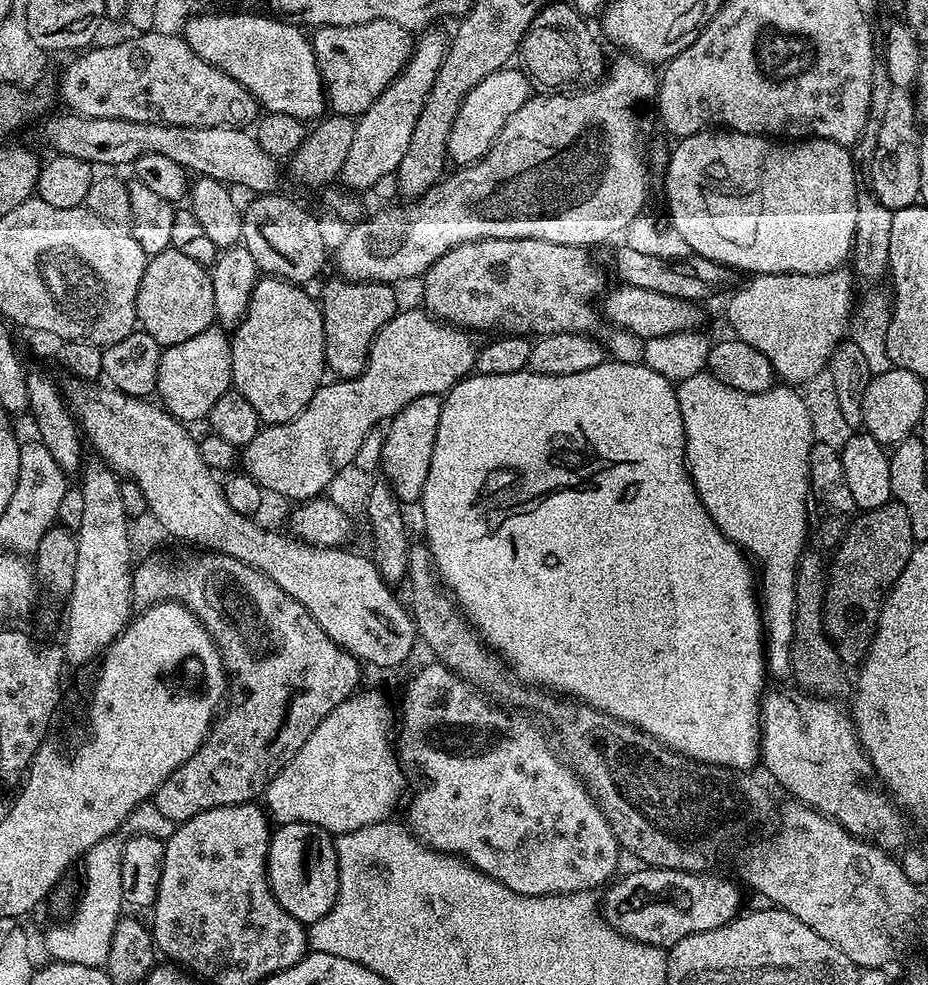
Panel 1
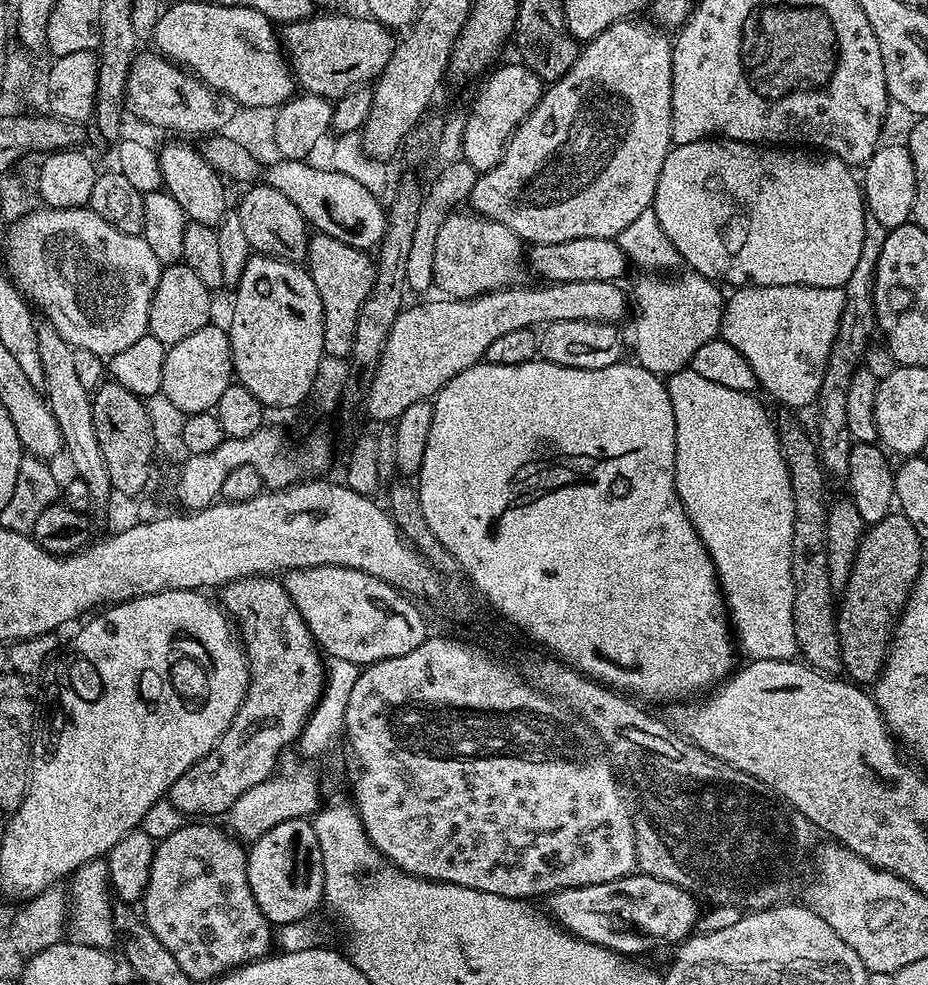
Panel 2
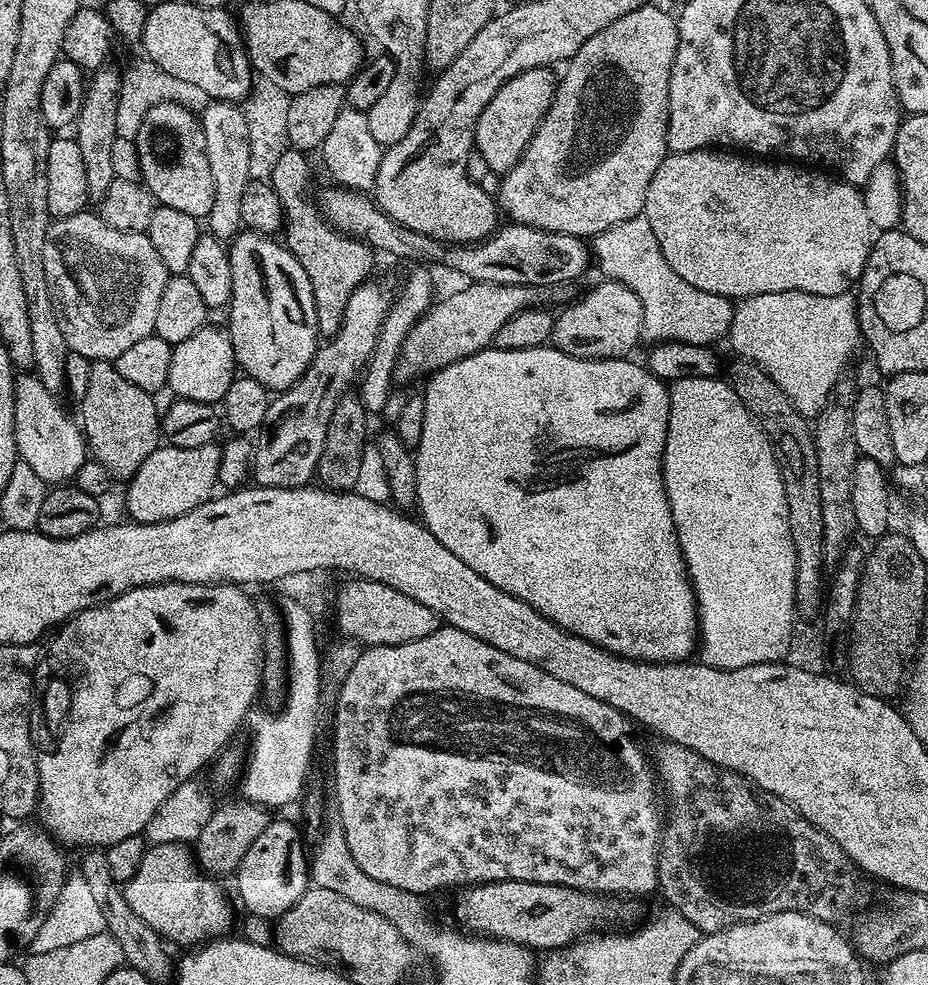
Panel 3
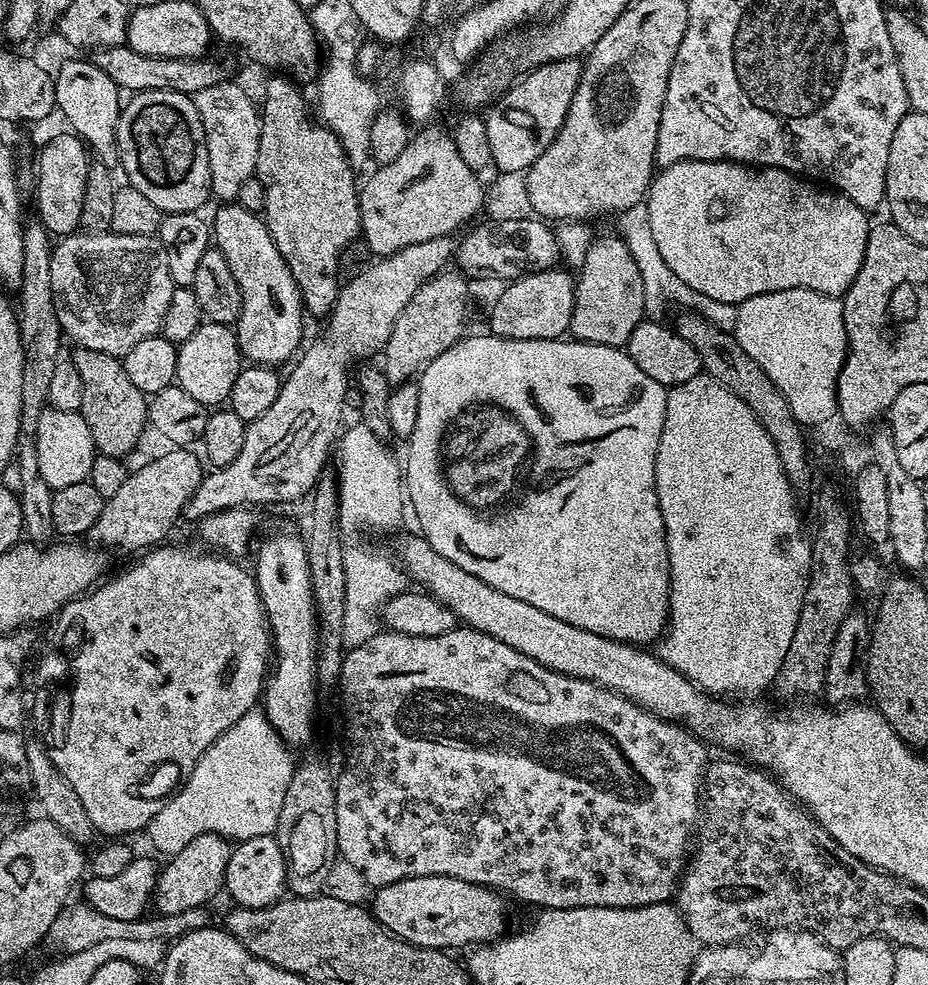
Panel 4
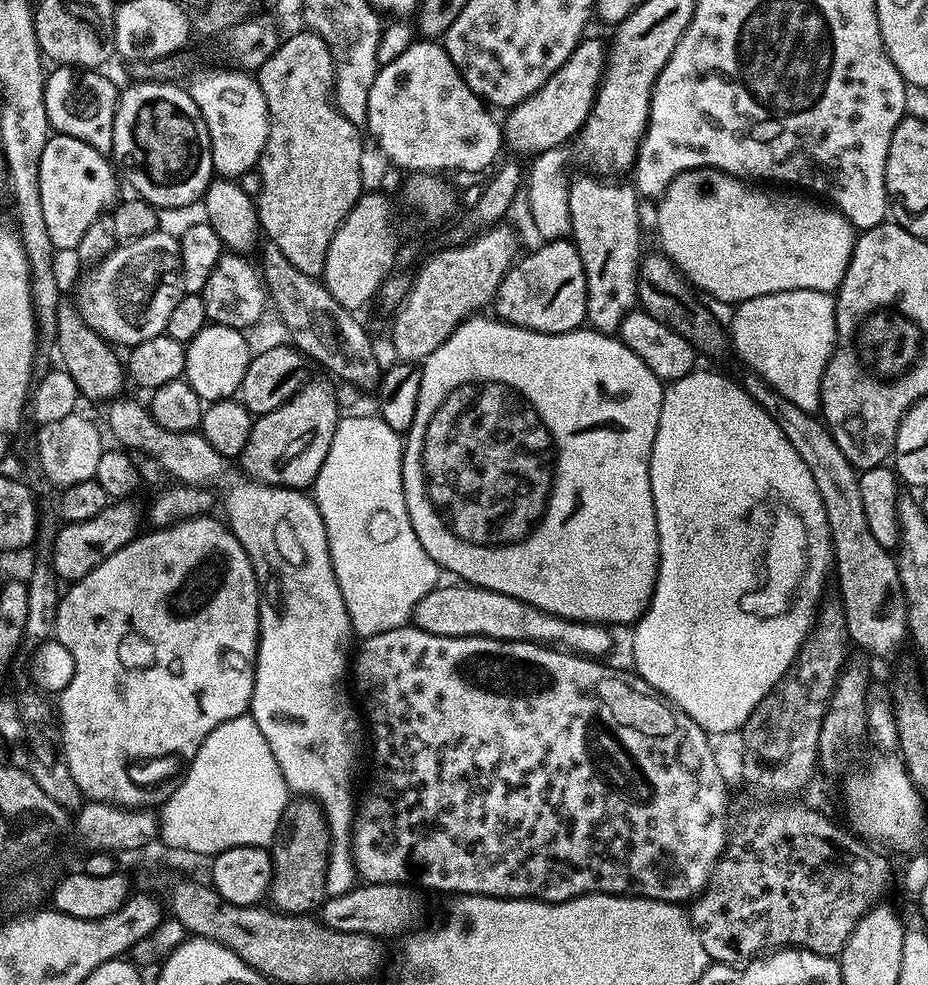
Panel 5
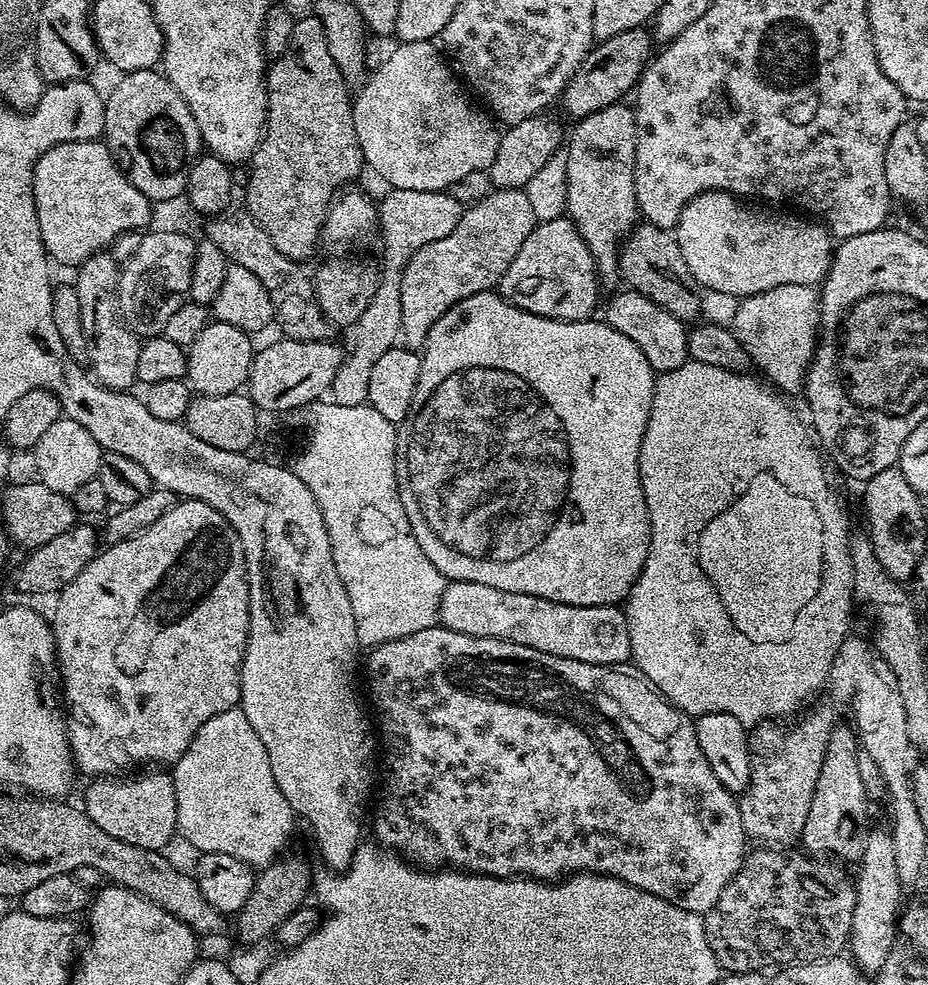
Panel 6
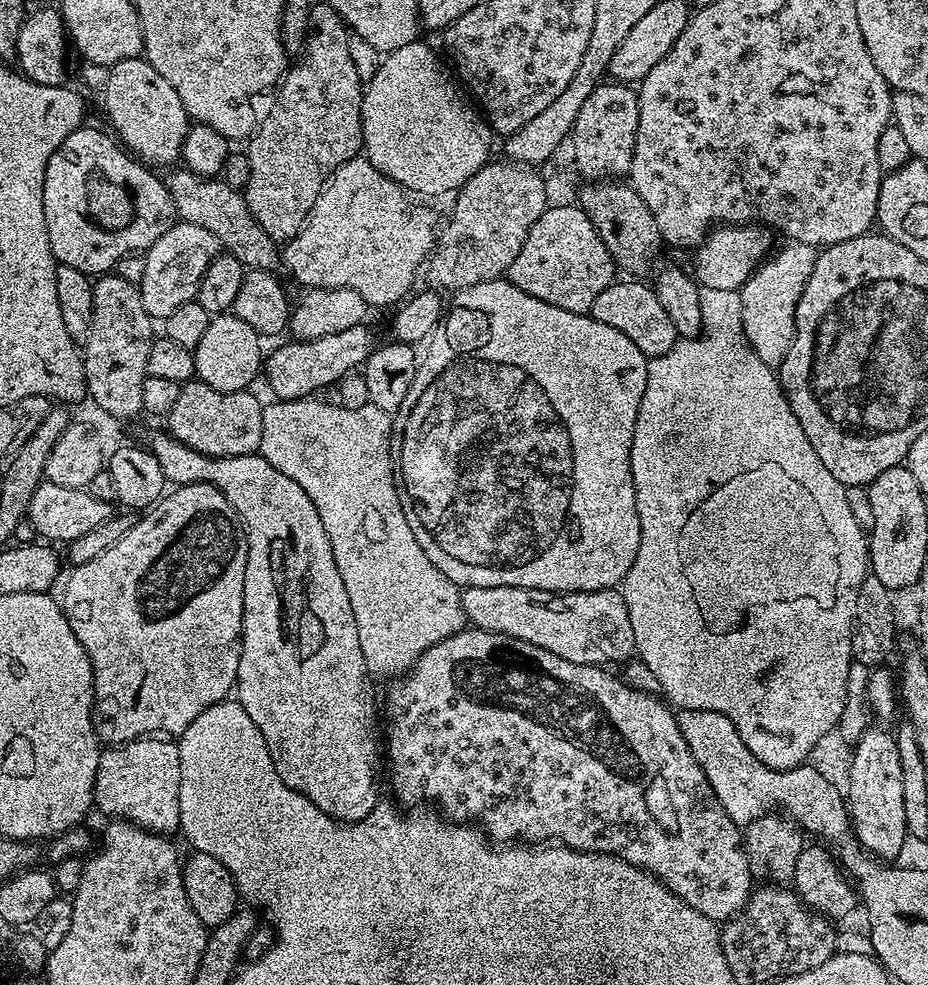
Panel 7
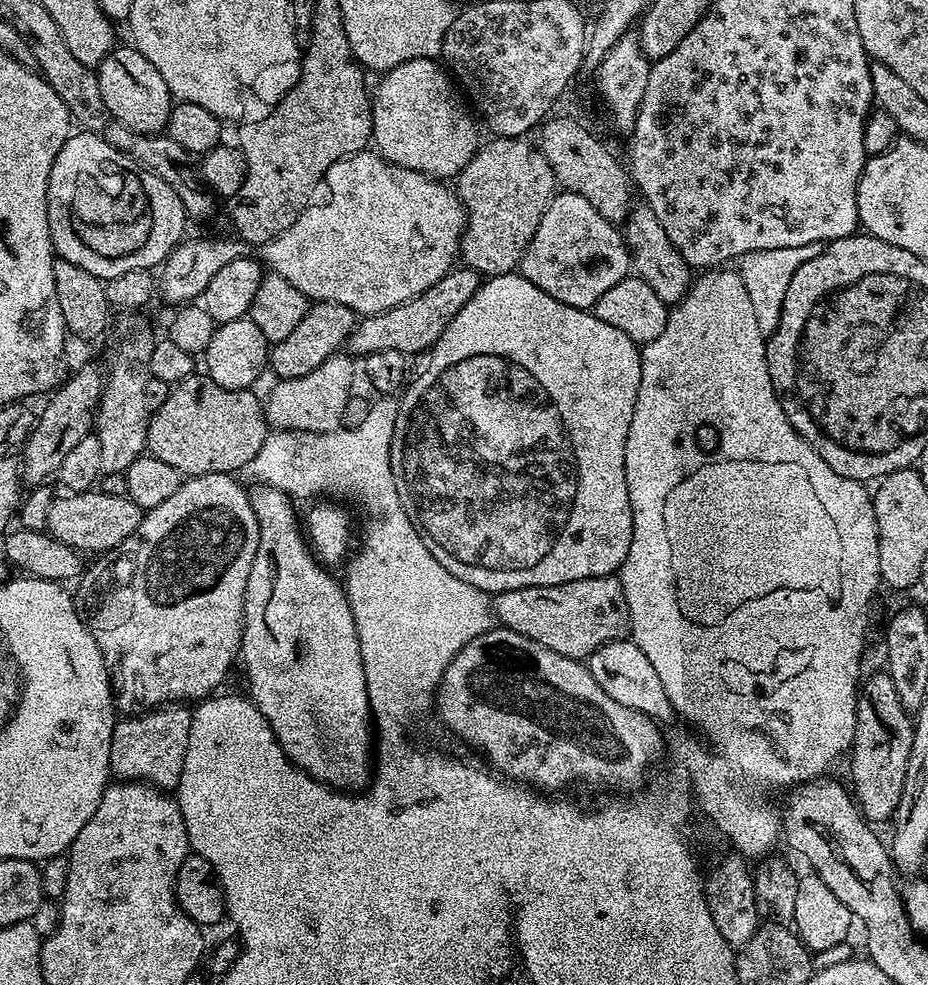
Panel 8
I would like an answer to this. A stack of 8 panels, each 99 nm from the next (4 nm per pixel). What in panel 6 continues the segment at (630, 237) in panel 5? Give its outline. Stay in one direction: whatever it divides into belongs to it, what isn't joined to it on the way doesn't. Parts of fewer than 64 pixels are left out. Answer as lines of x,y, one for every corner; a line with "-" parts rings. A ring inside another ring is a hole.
617,102
575,121
576,129
566,140
569,154
566,171
566,216
582,234
582,242
596,263
596,275
601,281
616,280
620,270
620,246
625,236
638,223
636,191
634,190
634,154
636,153
636,114
627,103

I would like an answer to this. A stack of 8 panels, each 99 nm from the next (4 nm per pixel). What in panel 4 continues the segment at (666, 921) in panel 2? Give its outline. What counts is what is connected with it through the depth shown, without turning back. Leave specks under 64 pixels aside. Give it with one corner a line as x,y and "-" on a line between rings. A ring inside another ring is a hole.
422,875
377,889
370,903
373,916
401,940
424,949
453,951
468,944
478,946
499,939
506,924
503,895
481,884
464,882
450,875

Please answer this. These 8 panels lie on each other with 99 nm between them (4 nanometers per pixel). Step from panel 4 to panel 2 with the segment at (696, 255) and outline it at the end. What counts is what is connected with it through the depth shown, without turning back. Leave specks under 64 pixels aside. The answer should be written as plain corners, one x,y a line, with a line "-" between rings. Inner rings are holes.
705,138
689,144
673,146
666,154
666,162
662,162
662,174
658,174
658,186
652,199
658,222
667,238
677,247
681,261
693,273
704,275
708,280
731,286
814,286
815,288
843,288
844,283
854,274
854,266
858,266
858,258
862,254
862,238
864,237
864,217
866,215
864,194
861,181
853,169
836,156
812,154
807,156
804,150
785,150
780,146
761,146
747,144
741,140
727,138

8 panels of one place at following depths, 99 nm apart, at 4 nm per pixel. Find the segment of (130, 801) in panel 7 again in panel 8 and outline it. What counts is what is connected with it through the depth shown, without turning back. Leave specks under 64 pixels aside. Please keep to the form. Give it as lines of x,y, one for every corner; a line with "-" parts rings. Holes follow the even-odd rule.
173,702
117,719
110,746
111,775
124,782
153,784
161,790
179,789
186,746
190,746
192,714
191,707

